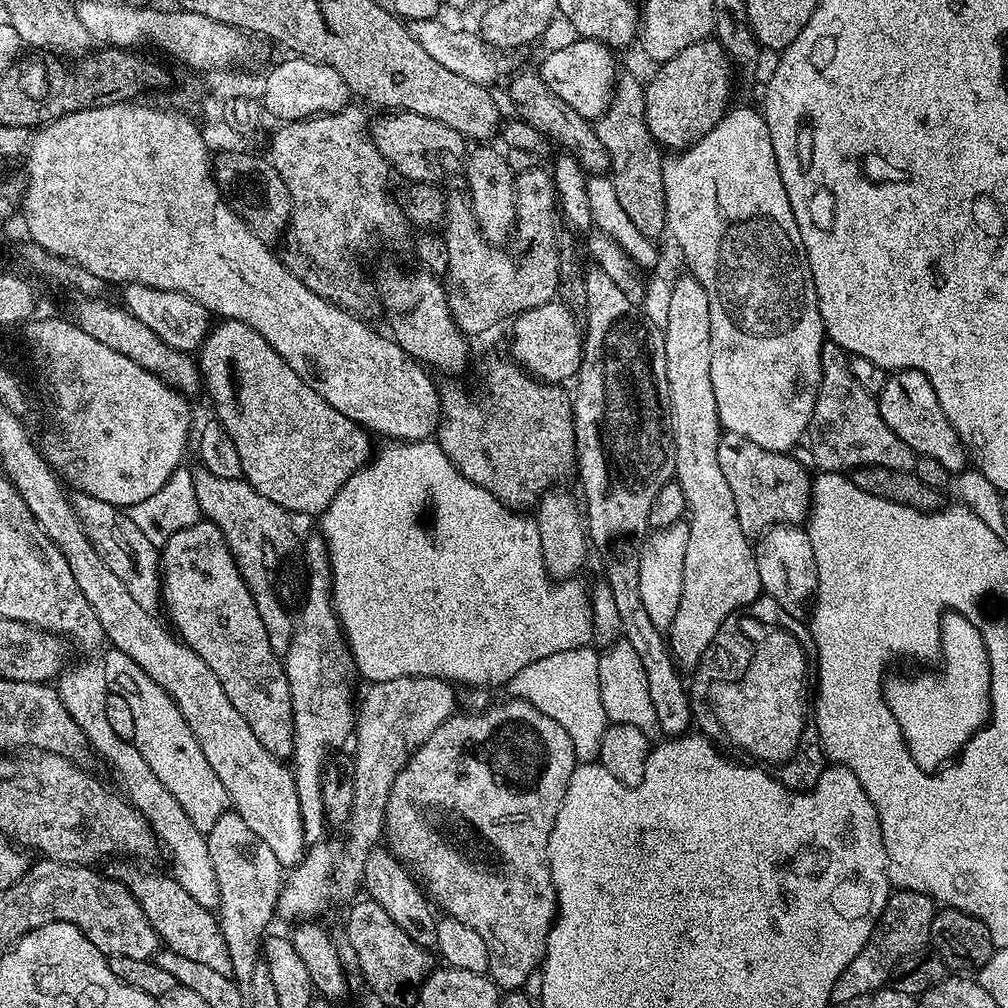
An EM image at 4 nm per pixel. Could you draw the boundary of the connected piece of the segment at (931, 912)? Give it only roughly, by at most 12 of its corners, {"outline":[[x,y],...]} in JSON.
{"outline":[[896,890],[862,950],[834,982],[842,1006],[885,987],[923,952],[937,905]]}

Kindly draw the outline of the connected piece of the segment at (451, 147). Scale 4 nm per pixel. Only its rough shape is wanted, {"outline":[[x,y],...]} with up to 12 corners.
{"outline":[[397,110],[372,145],[405,181],[439,181],[465,155],[440,121]]}

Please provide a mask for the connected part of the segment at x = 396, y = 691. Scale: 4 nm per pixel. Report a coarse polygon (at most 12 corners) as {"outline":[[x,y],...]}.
{"outline":[[439,676],[369,687],[354,720],[348,840],[287,873],[276,916],[358,888],[392,780],[457,711]]}

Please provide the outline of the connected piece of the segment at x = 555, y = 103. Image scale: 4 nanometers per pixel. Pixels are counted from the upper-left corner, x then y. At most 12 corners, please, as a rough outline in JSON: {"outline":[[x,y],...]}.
{"outline":[[535,71],[507,85],[519,119],[561,144],[585,172],[609,171],[593,121]]}

